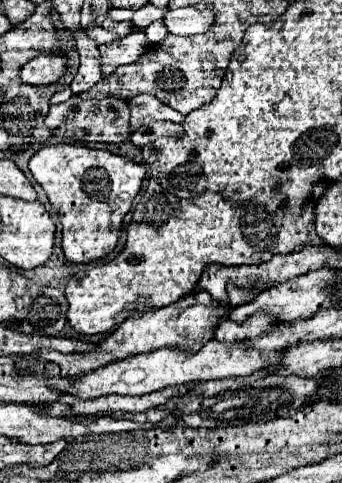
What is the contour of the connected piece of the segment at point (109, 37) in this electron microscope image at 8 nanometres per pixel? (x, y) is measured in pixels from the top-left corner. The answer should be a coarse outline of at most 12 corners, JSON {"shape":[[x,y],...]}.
{"shape":[[102,25],[86,29],[100,45],[116,39],[114,33],[106,31]]}

